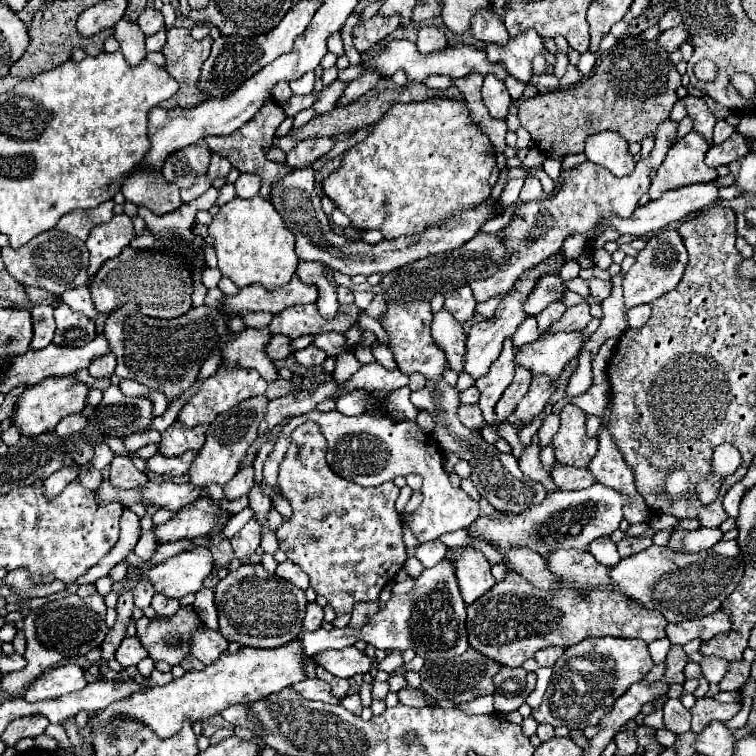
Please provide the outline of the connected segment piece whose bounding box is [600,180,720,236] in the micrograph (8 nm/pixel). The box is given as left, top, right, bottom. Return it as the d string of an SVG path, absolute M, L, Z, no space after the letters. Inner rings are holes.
M716 180L706 182L706 184L692 184L692 186L686 186L686 188L670 190L670 192L664 192L658 200L652 200L652 202L648 202L646 206L638 206L628 220L614 218L614 220L610 220L610 222L602 222L600 228L610 228L610 226L612 226L612 228L616 228L620 234L646 236L646 234L650 234L650 232L662 230L664 226L668 226L668 224L672 224L672 222L682 222L684 218L690 218L690 214L696 214L696 212L700 212L702 208L714 204L714 202L718 200L718 190L720 190L720 184L718 184Z

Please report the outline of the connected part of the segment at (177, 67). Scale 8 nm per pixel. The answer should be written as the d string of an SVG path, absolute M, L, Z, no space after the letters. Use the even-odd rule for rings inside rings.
M170 28L166 32L166 44L162 46L162 54L166 58L166 70L174 76L180 84L180 92L174 94L170 100L162 102L160 106L170 110L174 106L192 108L206 101L208 96L196 88L200 68L210 54L212 38L204 38L196 42L186 28Z

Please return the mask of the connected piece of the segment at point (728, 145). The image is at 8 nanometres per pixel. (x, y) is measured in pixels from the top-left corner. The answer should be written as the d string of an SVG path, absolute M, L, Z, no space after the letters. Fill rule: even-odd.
M734 132L728 140L724 140L722 144L712 144L708 154L706 154L706 164L712 168L718 168L722 164L730 164L742 156L746 156L750 150L746 138L738 132Z

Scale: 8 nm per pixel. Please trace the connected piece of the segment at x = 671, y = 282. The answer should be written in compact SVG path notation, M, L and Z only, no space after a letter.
M664 230L664 232L656 234L654 238L650 238L646 248L638 254L636 264L624 276L624 304L626 304L626 310L630 310L634 306L640 306L640 304L654 302L658 296L676 288L678 282L682 280L686 264L688 264L688 252L686 252L686 246L684 246L684 242L682 242L682 238L676 230Z

